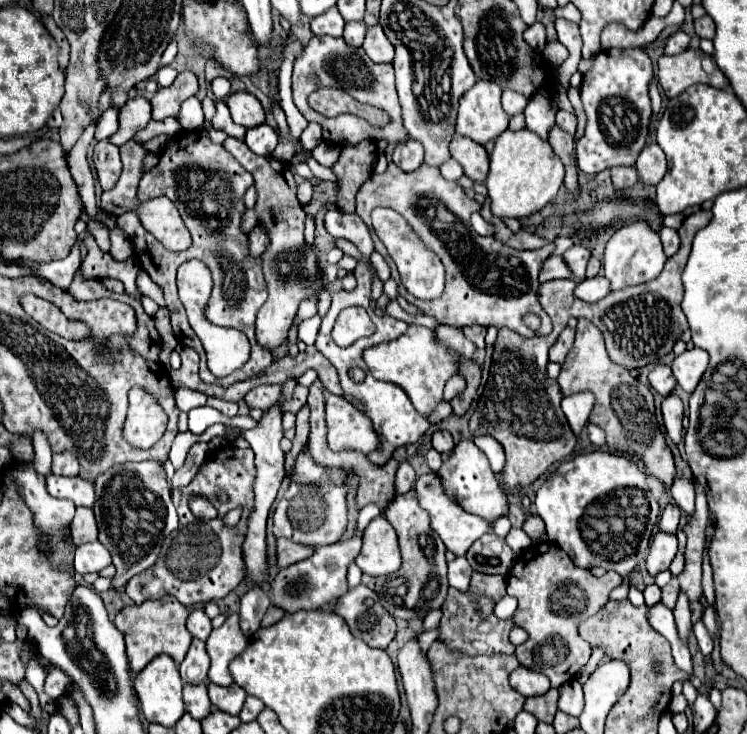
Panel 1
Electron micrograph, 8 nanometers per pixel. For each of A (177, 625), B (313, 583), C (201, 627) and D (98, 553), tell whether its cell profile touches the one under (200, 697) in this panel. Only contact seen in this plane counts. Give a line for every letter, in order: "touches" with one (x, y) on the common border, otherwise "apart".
A: apart
B: apart
C: apart
D: apart

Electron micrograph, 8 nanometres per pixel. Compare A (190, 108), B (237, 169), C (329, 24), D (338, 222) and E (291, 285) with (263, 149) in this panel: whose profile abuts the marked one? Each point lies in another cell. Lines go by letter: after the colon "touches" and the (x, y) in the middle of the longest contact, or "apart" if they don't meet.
A: apart
B: apart
C: apart
D: apart
E: touches (253, 151)

